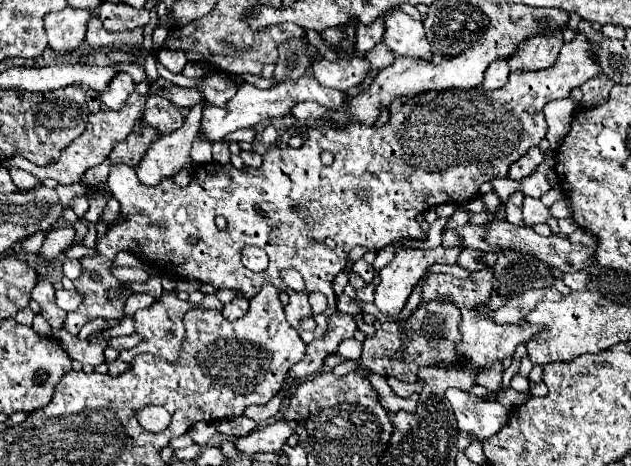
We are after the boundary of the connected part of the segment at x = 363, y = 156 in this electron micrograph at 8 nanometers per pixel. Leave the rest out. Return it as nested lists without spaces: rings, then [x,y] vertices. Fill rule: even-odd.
[[[575,35],[571,43],[563,43],[555,65],[547,69],[539,69],[539,71],[513,71],[507,85],[501,89],[495,89],[495,91],[487,91],[483,87],[445,89],[445,91],[419,93],[413,99],[397,97],[389,105],[389,121],[383,127],[351,123],[343,129],[339,127],[311,129],[309,137],[299,149],[291,149],[291,147],[269,149],[263,155],[261,169],[251,169],[251,167],[235,169],[231,163],[221,165],[217,161],[211,161],[211,163],[197,165],[195,173],[191,169],[191,183],[187,187],[179,187],[177,183],[173,183],[173,179],[167,179],[151,189],[143,189],[131,165],[115,163],[111,165],[107,185],[113,197],[119,199],[119,203],[123,205],[121,209],[123,221],[113,225],[97,241],[95,257],[81,259],[83,271],[73,281],[73,285],[79,291],[79,295],[83,295],[83,301],[77,307],[77,311],[67,315],[67,329],[71,329],[73,333],[79,333],[79,329],[91,319],[103,317],[103,319],[121,321],[125,317],[123,309],[125,309],[127,297],[131,295],[131,289],[127,289],[119,279],[111,275],[111,267],[119,251],[129,251],[135,257],[139,257],[143,263],[149,263],[149,257],[151,257],[153,261],[169,265],[177,279],[195,279],[199,283],[209,283],[215,289],[233,289],[237,297],[243,297],[243,299],[255,297],[265,283],[273,283],[281,291],[289,293],[289,305],[285,307],[287,321],[299,331],[305,343],[311,343],[315,337],[321,337],[327,331],[327,319],[337,311],[337,295],[333,293],[331,283],[337,277],[337,273],[345,269],[351,247],[365,245],[367,249],[381,249],[399,237],[413,237],[418,240],[426,238],[417,223],[417,215],[443,203],[463,205],[479,195],[479,185],[483,181],[489,181],[501,175],[507,177],[509,167],[517,159],[521,159],[531,147],[539,145],[541,139],[545,137],[547,133],[547,123],[543,117],[545,103],[569,97],[573,87],[583,85],[587,79],[599,73],[601,73],[599,65],[595,65],[591,53],[587,53],[587,37]],[[323,151],[333,153],[335,161],[331,165],[321,163]],[[217,215],[227,219],[227,229],[219,231],[217,225],[213,225]],[[193,237],[197,239],[195,243],[189,241]],[[325,237],[335,239],[337,247],[327,249],[323,243],[315,243],[315,241],[323,241]],[[245,245],[257,245],[265,249],[265,253],[269,255],[267,271],[255,273],[255,271],[245,269],[245,265],[241,263],[241,249]],[[283,267],[293,267],[303,275],[305,279],[303,293],[289,289],[281,281],[279,271]],[[91,271],[101,273],[103,279],[93,281]],[[111,289],[119,291],[117,297],[109,297]],[[311,291],[321,291],[327,295],[329,307],[325,313],[315,315],[311,311],[311,305],[307,301]],[[305,317],[313,317],[317,321],[317,327],[313,331],[301,329],[301,321]]]

